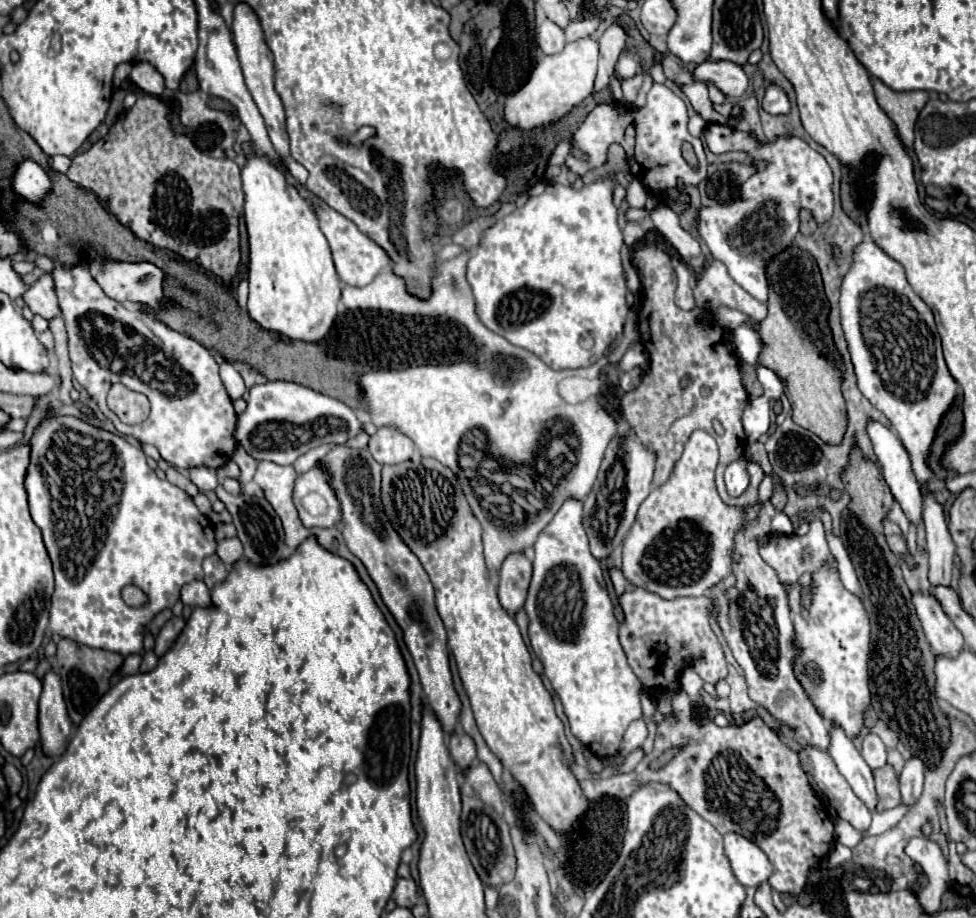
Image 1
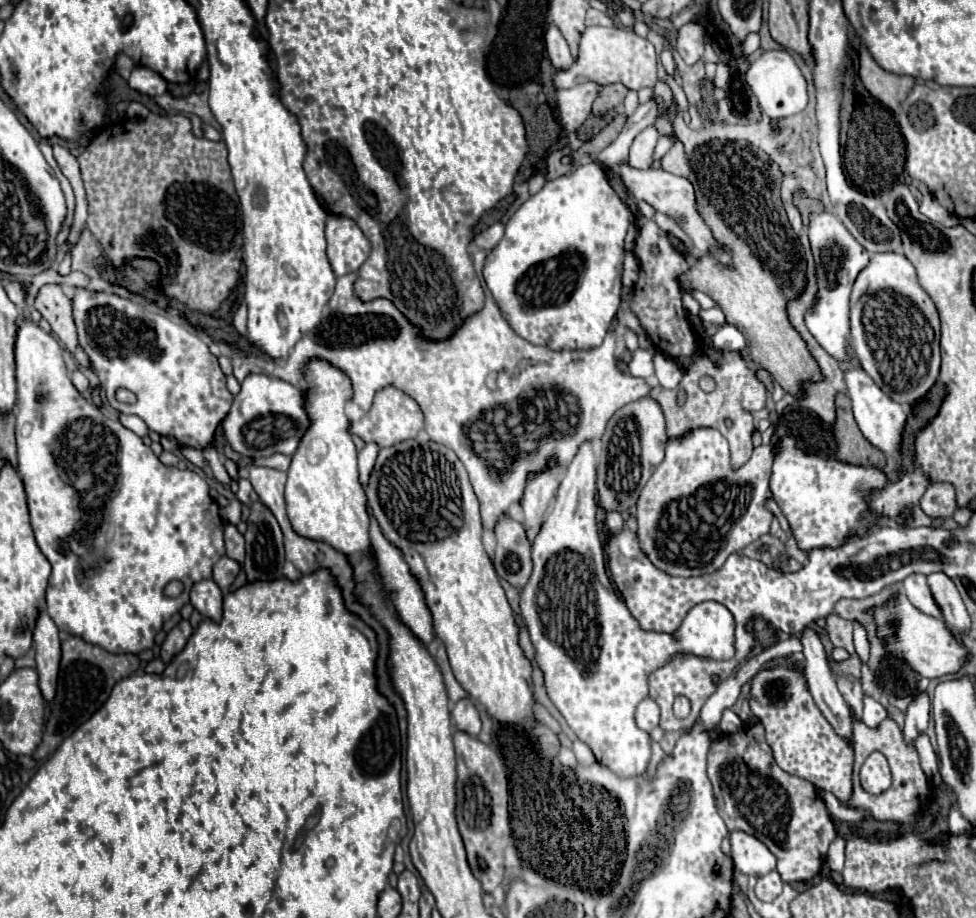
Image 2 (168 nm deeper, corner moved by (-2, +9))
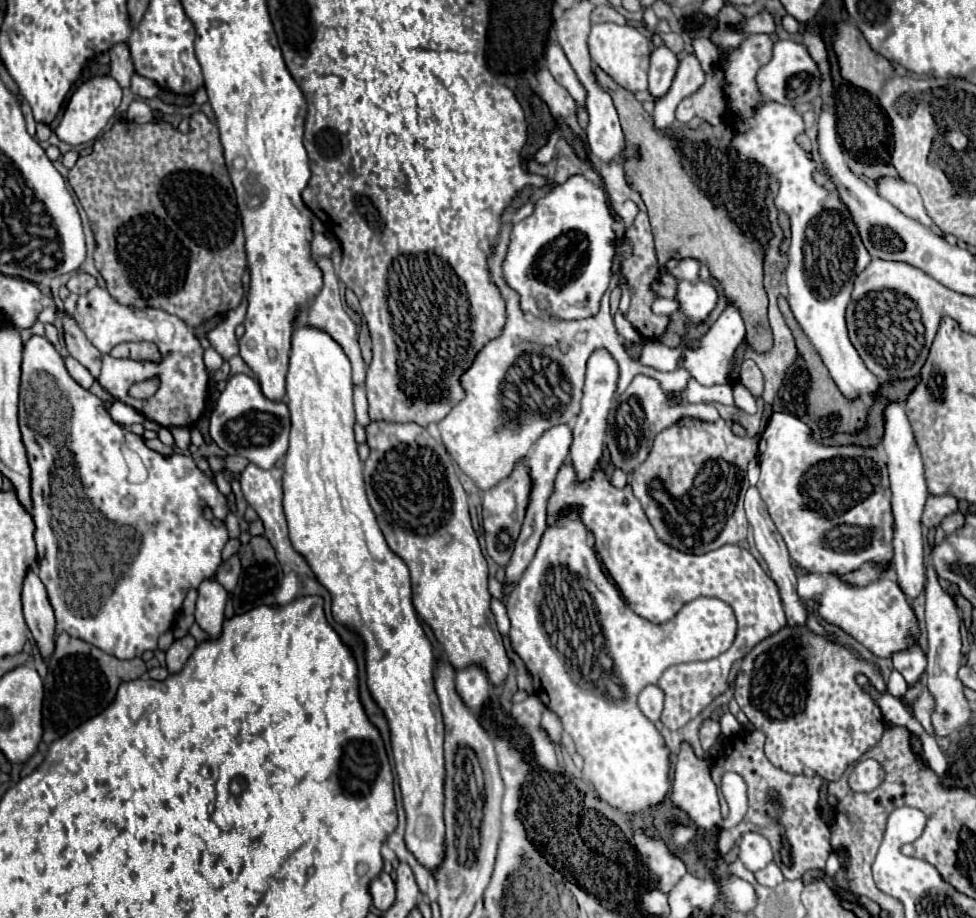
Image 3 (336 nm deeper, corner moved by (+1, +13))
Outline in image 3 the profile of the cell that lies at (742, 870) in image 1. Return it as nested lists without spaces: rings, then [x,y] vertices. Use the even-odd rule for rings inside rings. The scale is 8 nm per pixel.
[[[743,833],[737,845],[739,845],[739,859],[753,873],[767,867],[773,861],[771,845],[759,833]]]

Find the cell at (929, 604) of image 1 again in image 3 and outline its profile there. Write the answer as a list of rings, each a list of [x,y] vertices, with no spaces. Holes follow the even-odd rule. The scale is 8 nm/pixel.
[[[889,403],[885,409],[885,437],[883,437],[883,449],[887,453],[887,469],[889,469],[889,481],[891,481],[891,509],[895,517],[893,527],[893,565],[895,575],[909,599],[917,599],[923,593],[925,587],[925,541],[921,535],[921,513],[927,499],[927,485],[923,477],[923,461],[921,453],[917,449],[917,443],[913,439],[913,431],[909,427],[907,415],[903,405]]]

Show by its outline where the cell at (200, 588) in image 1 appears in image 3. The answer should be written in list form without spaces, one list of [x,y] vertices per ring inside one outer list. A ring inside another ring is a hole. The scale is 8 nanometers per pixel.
[[[205,579],[199,585],[197,593],[199,595],[197,595],[197,607],[195,607],[195,621],[201,625],[203,631],[215,637],[221,633],[227,591],[215,579]]]

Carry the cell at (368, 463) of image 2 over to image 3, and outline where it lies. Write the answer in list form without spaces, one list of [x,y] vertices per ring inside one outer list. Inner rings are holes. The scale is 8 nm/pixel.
[[[355,387],[355,413],[357,413],[357,421],[363,427],[369,427],[369,415],[367,415],[367,395],[363,387]]]

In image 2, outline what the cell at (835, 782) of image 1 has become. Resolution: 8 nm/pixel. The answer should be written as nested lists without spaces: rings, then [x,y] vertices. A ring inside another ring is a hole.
[[[794,665],[760,669],[750,681],[750,709],[764,725],[774,759],[786,773],[802,777],[842,801],[850,799],[854,749],[846,747],[846,739],[838,739],[834,727],[830,727],[826,717],[818,711],[806,677]]]

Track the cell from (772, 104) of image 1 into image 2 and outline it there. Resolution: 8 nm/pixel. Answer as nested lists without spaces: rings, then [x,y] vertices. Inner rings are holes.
[[[786,49],[764,51],[758,59],[752,61],[752,65],[746,73],[746,81],[748,81],[750,89],[754,91],[762,113],[768,117],[774,117],[774,119],[792,117],[792,115],[800,113],[808,103],[808,91],[806,91],[808,83],[802,75],[800,67],[796,65],[792,53]]]

